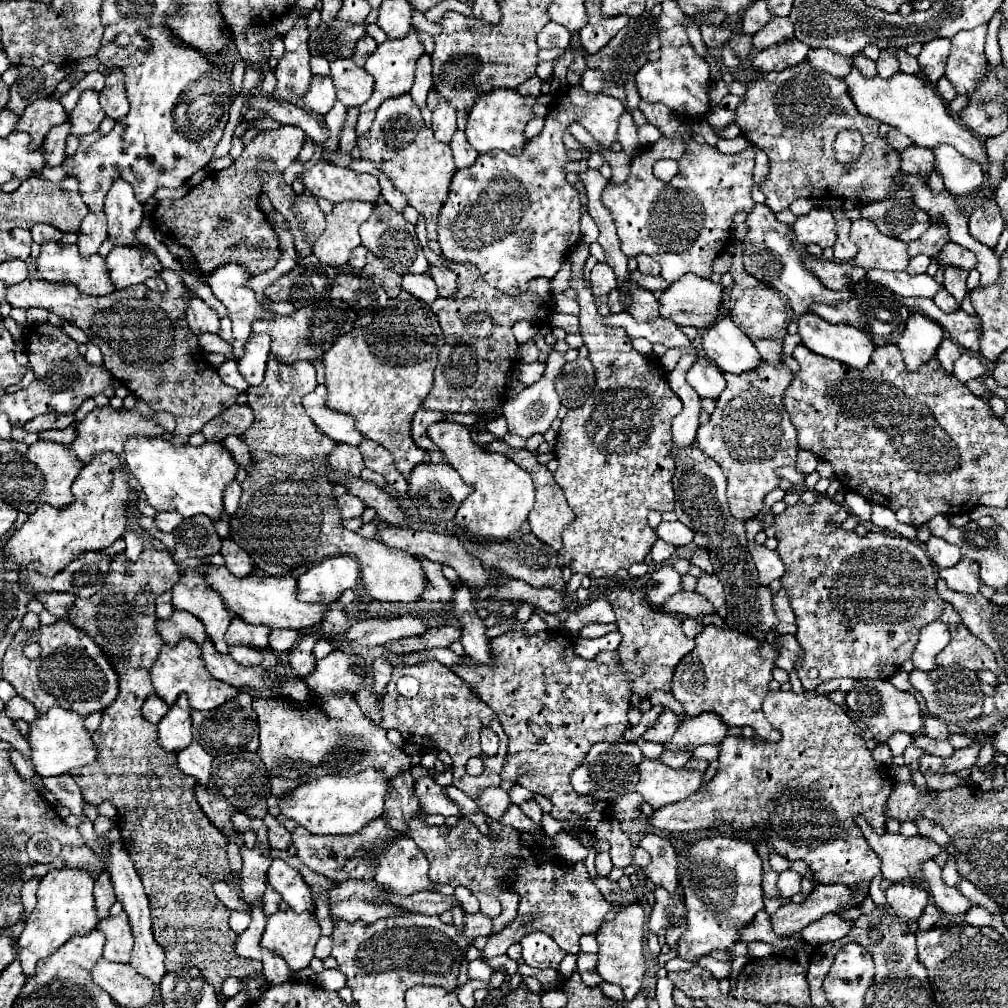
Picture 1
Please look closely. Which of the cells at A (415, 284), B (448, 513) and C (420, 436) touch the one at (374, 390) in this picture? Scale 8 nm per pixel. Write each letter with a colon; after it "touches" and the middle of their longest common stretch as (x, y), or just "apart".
A: touches (416, 297)
B: touches (415, 466)
C: touches (411, 432)

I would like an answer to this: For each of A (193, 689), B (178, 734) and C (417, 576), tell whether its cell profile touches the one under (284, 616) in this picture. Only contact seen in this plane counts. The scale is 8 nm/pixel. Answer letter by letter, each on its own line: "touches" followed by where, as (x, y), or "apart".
A: apart
B: apart
C: touches (271, 575)

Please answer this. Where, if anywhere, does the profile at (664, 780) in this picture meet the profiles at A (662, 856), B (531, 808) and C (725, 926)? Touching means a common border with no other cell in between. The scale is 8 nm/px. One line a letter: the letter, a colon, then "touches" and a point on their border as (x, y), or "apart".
A: apart
B: apart
C: apart

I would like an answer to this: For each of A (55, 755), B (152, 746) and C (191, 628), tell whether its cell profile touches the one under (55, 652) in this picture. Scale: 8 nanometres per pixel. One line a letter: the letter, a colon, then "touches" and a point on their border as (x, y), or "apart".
A: touches (65, 709)
B: touches (104, 654)
C: apart

